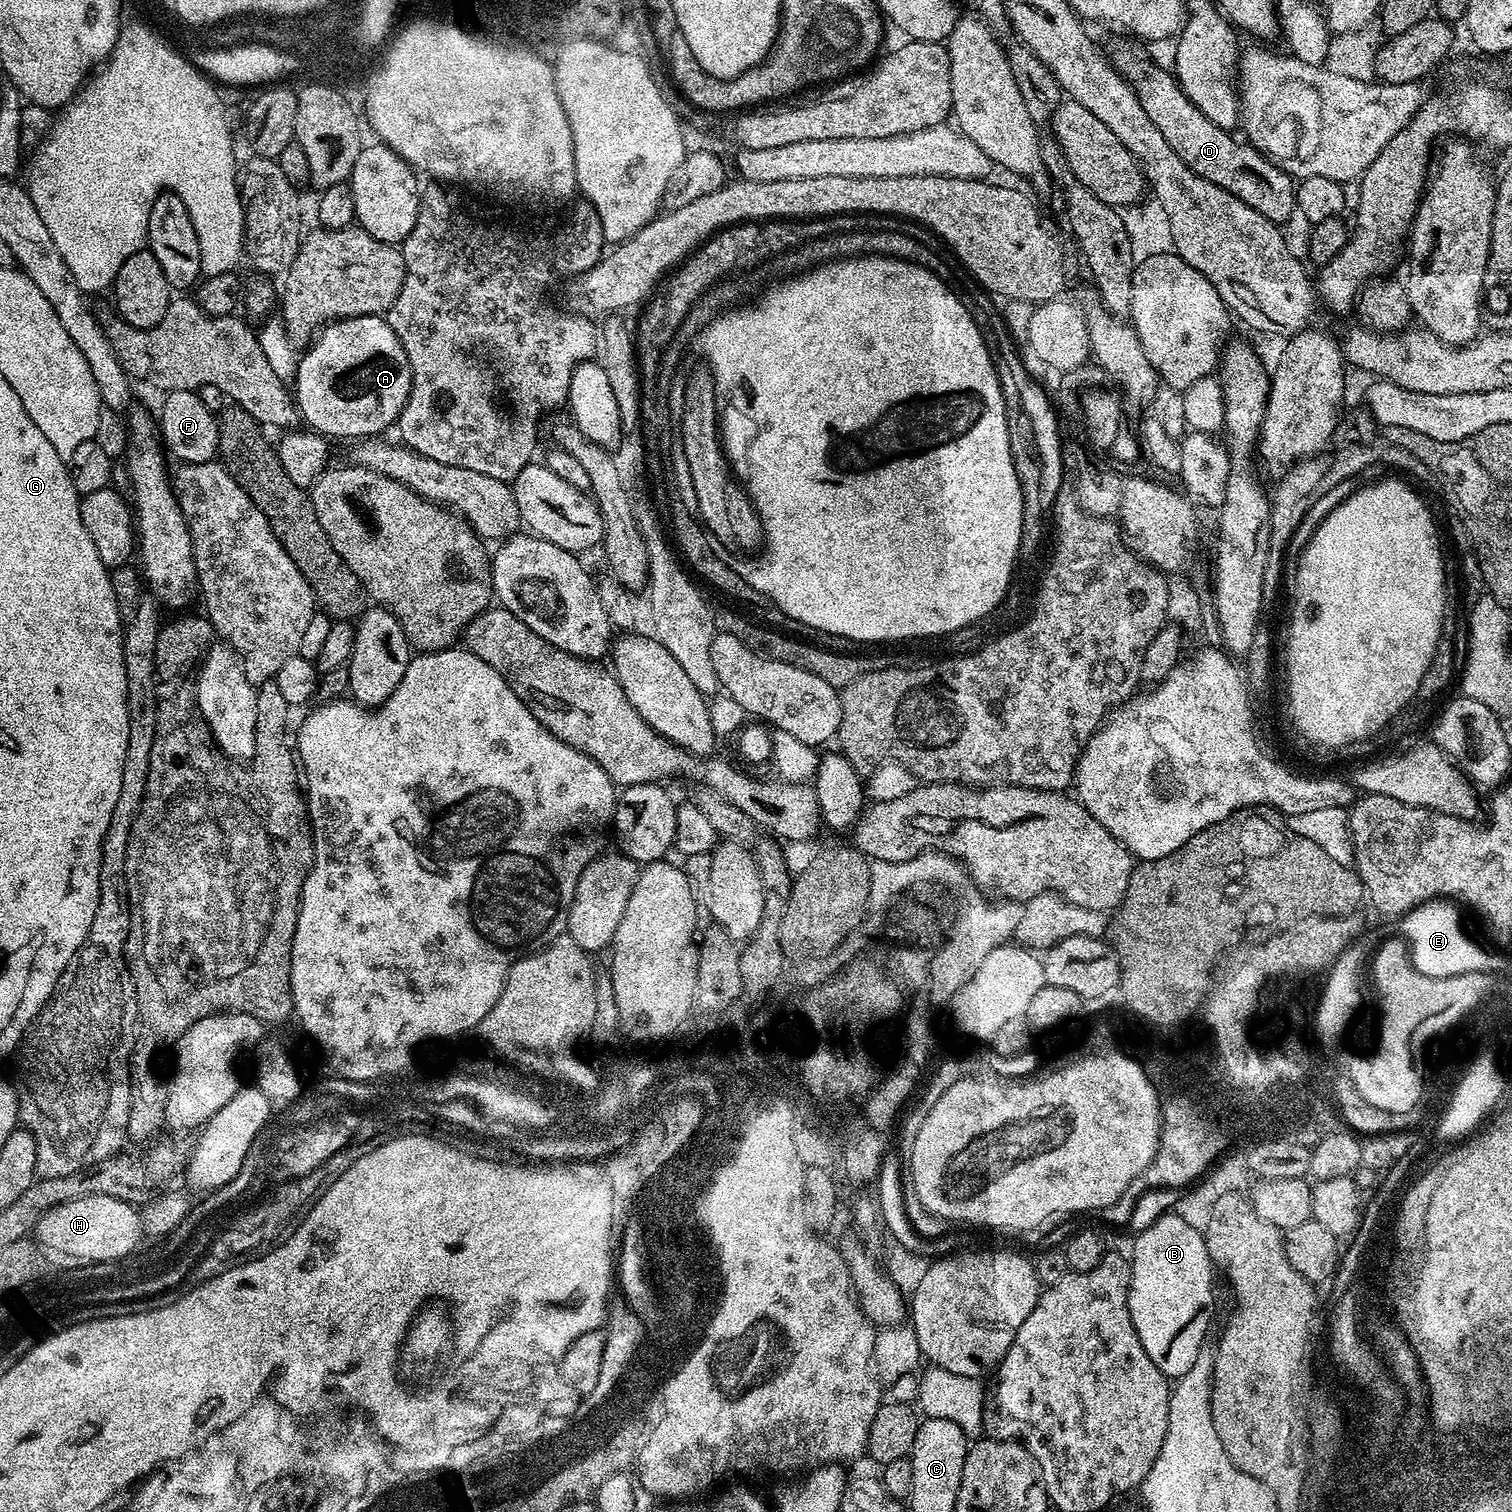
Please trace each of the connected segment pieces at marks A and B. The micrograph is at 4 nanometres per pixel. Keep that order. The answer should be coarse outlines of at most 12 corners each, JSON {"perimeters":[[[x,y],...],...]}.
{"perimeters":[[[383,315],[337,318],[299,357],[294,399],[325,438],[376,438],[410,398]],[[1160,1216],[1130,1251],[1130,1318],[1162,1374],[1209,1339],[1204,1234]]]}

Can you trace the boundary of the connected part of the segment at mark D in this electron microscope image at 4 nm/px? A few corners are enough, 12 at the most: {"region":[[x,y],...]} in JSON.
{"region":[[1124,40],[1110,59],[1194,174],[1277,226],[1296,184]]}

